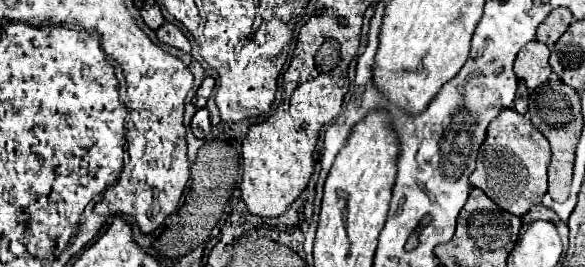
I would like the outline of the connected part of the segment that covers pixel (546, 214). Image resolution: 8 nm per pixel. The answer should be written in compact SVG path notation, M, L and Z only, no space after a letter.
M538 204L538 206L534 206L526 216L524 216L526 220L530 220L530 222L534 222L534 220L548 220L548 222L552 222L556 228L558 228L558 234L560 234L560 238L566 242L568 240L568 226L556 216L556 212L552 210L552 208L546 208L546 206L542 206L542 204Z

